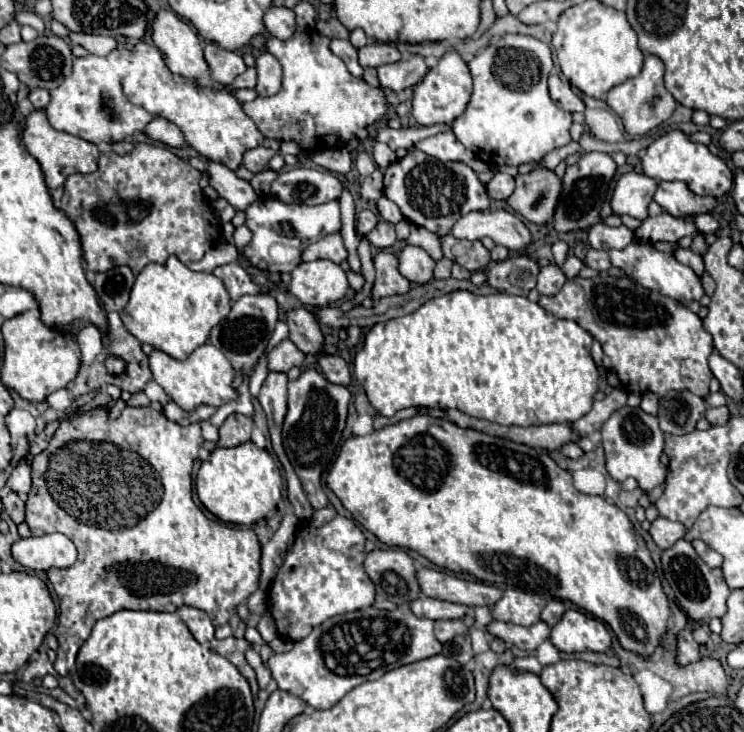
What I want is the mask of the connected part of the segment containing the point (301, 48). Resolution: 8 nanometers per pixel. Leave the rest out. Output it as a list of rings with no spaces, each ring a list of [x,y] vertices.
[[[309,30],[295,34],[289,40],[271,38],[267,42],[271,52],[283,66],[281,90],[273,96],[257,98],[243,104],[243,112],[255,122],[265,138],[297,142],[307,152],[321,152],[325,148],[343,148],[357,138],[367,144],[371,128],[381,122],[389,110],[381,88],[369,86],[363,78],[353,76],[345,62],[329,50],[329,38]]]

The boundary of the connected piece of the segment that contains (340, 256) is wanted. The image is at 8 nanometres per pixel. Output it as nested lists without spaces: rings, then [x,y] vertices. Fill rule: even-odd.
[[[339,232],[329,234],[329,236],[309,244],[303,250],[303,262],[311,262],[311,260],[319,260],[319,258],[331,260],[335,264],[341,264],[343,260],[347,260],[347,250],[343,246],[343,238]]]

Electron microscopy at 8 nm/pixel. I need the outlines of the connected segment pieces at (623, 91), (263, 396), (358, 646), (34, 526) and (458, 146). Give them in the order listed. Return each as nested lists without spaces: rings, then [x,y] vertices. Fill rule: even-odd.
[[[649,54],[645,58],[645,66],[643,66],[639,76],[629,78],[623,84],[619,84],[619,86],[615,86],[607,92],[607,104],[623,120],[623,126],[625,126],[627,134],[631,134],[631,136],[647,134],[651,128],[659,126],[661,122],[665,122],[675,112],[677,102],[671,96],[671,92],[663,86],[663,70],[665,70],[663,60],[659,56]]]
[[[269,372],[257,398],[267,414],[273,450],[279,456],[281,464],[287,466],[289,460],[287,460],[283,444],[281,444],[281,424],[283,424],[283,418],[287,412],[287,374],[285,372]]]
[[[397,606],[395,610],[363,608],[329,618],[307,638],[293,642],[289,652],[273,654],[267,666],[281,690],[303,698],[317,710],[327,710],[355,686],[439,652],[441,642],[433,634],[433,620],[411,614],[407,606]]]
[[[129,406],[121,412],[121,416],[117,420],[109,420],[107,418],[107,410],[95,408],[95,410],[87,412],[87,414],[75,412],[71,418],[61,420],[61,426],[53,434],[49,446],[41,454],[37,454],[33,458],[33,484],[31,484],[31,492],[29,492],[27,500],[25,500],[25,508],[27,508],[25,522],[29,524],[33,536],[39,536],[43,532],[61,532],[61,534],[69,536],[69,540],[75,544],[75,548],[79,552],[77,554],[77,562],[73,566],[69,566],[67,570],[49,570],[47,572],[49,582],[53,584],[53,588],[55,588],[55,592],[59,596],[59,626],[55,630],[55,636],[59,640],[55,670],[59,674],[67,674],[73,668],[75,656],[77,656],[79,648],[83,646],[83,642],[89,638],[93,624],[97,620],[101,620],[101,618],[111,616],[113,612],[119,612],[119,608],[175,612],[179,606],[193,606],[193,608],[205,610],[209,614],[213,626],[223,626],[235,614],[235,608],[241,602],[247,602],[247,598],[259,588],[259,578],[261,578],[261,544],[257,540],[257,534],[253,530],[249,530],[249,528],[229,528],[229,526],[223,526],[217,520],[209,520],[199,510],[199,506],[193,502],[191,473],[193,462],[197,458],[197,450],[201,448],[201,444],[203,444],[203,436],[201,436],[199,424],[179,426],[175,422],[169,422],[157,410],[151,410],[151,408],[129,408]],[[87,434],[105,434],[105,438],[103,440],[89,440]]]
[[[439,132],[435,136],[423,138],[419,142],[413,144],[415,150],[423,150],[427,156],[439,158],[443,162],[447,160],[459,160],[465,162],[467,166],[471,166],[477,174],[481,174],[483,170],[489,170],[489,166],[485,162],[481,162],[479,158],[475,158],[475,154],[471,154],[471,150],[467,150],[453,132]]]

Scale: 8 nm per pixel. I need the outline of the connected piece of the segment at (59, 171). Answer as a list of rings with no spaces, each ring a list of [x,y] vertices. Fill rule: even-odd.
[[[35,110],[27,116],[25,122],[25,132],[23,132],[23,142],[29,150],[29,154],[41,164],[45,172],[45,182],[49,188],[59,188],[71,174],[89,174],[97,170],[97,160],[99,160],[99,150],[93,142],[87,142],[79,136],[59,132],[55,130],[45,116],[45,110]]]

